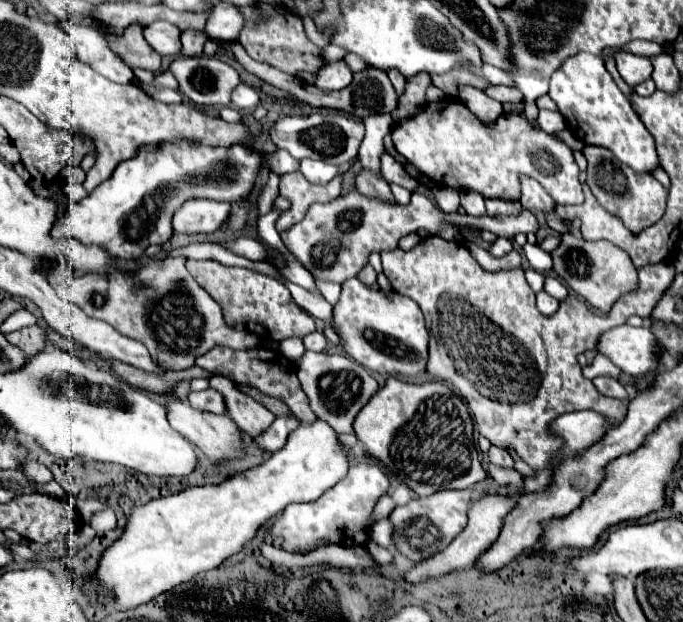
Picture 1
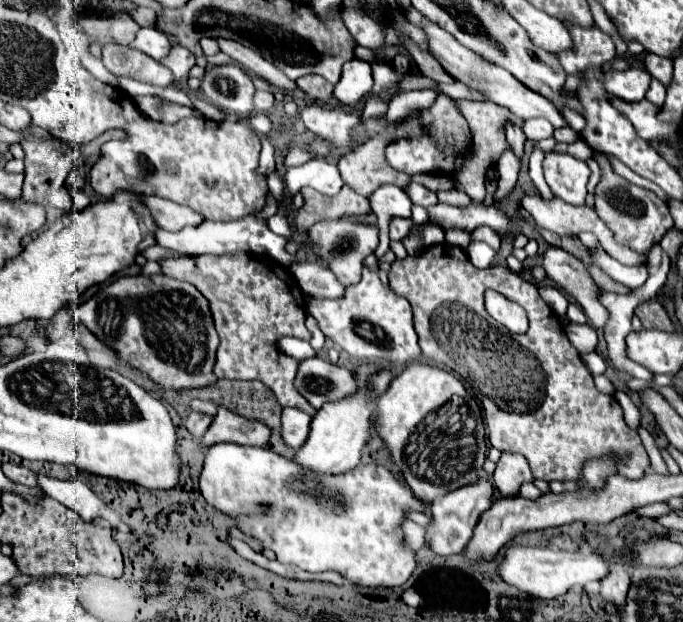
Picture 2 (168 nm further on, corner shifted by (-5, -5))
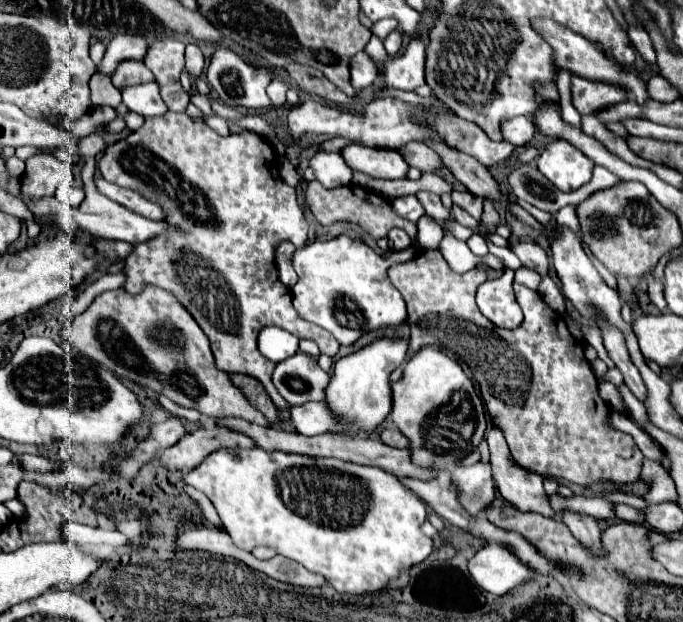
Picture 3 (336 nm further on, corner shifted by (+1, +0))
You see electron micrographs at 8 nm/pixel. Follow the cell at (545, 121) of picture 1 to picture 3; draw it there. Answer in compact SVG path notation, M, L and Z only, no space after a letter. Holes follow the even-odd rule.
M528 115L514 117L510 121L504 121L504 125L502 125L504 139L510 141L514 147L530 143L532 137L534 137L534 133L536 133L536 125L532 123L532 119Z

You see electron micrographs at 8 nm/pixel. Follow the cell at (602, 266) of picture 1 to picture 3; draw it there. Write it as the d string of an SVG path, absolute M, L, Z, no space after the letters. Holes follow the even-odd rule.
M528 241L528 243L514 243L512 245L512 251L516 253L516 257L522 261L522 265L528 265L530 269L536 269L536 271L542 271L542 275L546 273L548 269L548 253L534 241Z

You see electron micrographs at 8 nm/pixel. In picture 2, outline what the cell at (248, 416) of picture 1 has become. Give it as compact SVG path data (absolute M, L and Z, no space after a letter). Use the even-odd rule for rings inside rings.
M220 406L210 428L202 436L200 446L206 450L220 442L232 442L232 444L262 448L268 446L268 438L270 438L270 428L266 428L262 422L242 418Z

